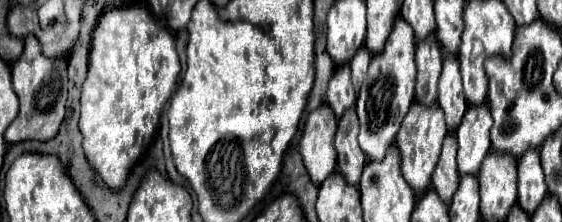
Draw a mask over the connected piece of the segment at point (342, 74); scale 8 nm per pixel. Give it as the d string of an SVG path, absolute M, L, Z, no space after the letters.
M338 66L334 78L330 80L328 86L328 94L326 94L326 102L330 104L330 108L334 108L334 114L340 118L348 108L354 106L356 102L356 92L352 86L352 78L350 78L350 66Z

